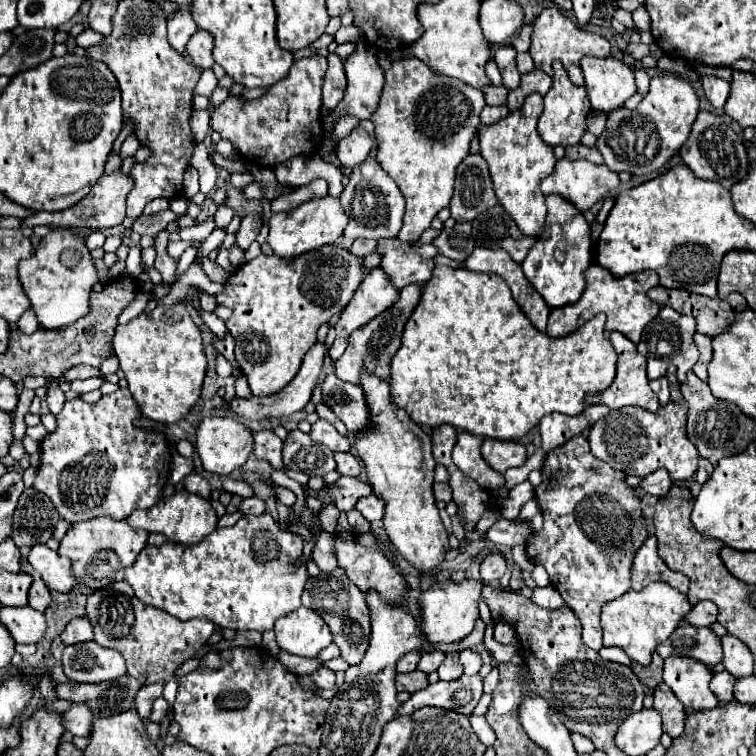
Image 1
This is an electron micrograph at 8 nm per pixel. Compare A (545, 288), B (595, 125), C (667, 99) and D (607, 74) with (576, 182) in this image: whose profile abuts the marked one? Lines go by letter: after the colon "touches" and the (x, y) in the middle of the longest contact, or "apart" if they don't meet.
A: touches (566, 200)
B: apart
C: touches (610, 168)
D: apart

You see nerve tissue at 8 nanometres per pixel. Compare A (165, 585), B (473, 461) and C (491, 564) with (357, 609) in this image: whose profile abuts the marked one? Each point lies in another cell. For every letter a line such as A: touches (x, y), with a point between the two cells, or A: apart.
A: touches (302, 592)
B: apart
C: apart

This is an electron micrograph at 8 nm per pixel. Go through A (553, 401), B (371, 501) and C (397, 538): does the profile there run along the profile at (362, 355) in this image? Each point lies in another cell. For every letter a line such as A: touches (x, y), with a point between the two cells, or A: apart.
A: touches (402, 333)
B: apart
C: touches (373, 375)

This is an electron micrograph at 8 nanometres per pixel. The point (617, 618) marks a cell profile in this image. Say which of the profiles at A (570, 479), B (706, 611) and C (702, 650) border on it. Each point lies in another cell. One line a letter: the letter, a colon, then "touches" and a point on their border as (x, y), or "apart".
A: touches (601, 610)
B: touches (686, 613)
C: touches (669, 636)

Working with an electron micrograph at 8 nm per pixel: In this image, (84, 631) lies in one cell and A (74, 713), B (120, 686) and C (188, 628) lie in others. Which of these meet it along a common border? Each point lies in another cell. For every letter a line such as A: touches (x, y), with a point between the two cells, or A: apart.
A: apart
B: apart
C: touches (91, 625)

